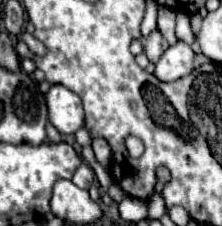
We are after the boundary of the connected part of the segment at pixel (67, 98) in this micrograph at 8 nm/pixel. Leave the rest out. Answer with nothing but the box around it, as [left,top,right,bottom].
[46,86,84,134]

